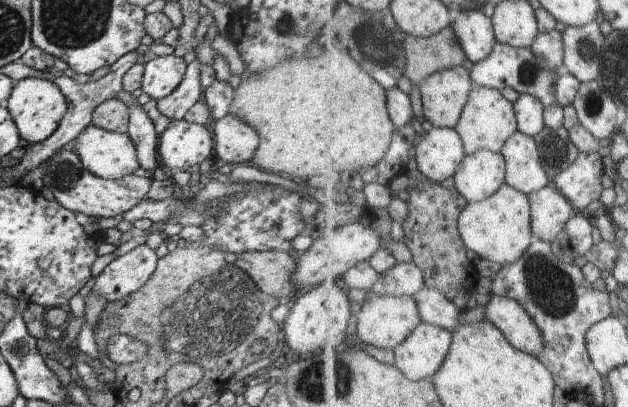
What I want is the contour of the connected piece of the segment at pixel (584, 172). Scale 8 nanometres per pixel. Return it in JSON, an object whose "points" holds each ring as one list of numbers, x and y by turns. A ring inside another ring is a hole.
{"points":[[581,152,568,170,555,176,553,184,575,204,578,212,586,213,586,208,604,194,604,172,606,164,600,152]]}

